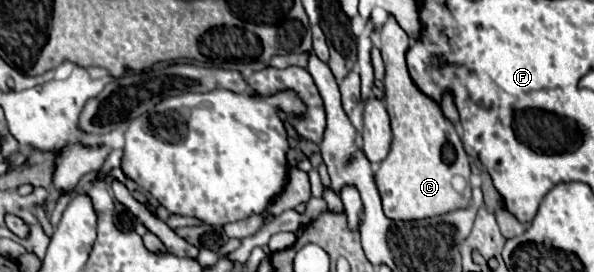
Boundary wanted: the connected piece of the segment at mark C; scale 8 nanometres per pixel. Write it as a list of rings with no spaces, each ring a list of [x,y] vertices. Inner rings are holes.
[[[390,16],[382,28],[382,58],[386,64],[386,110],[392,122],[392,148],[374,174],[384,214],[392,220],[424,220],[458,208],[468,208],[472,187],[470,162],[456,126],[442,116],[440,106],[424,96],[406,70],[408,34]]]

